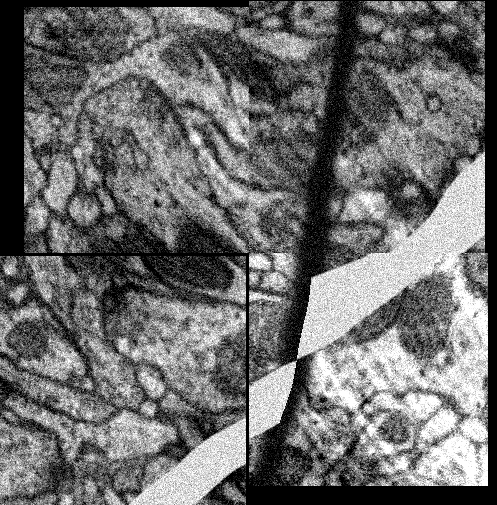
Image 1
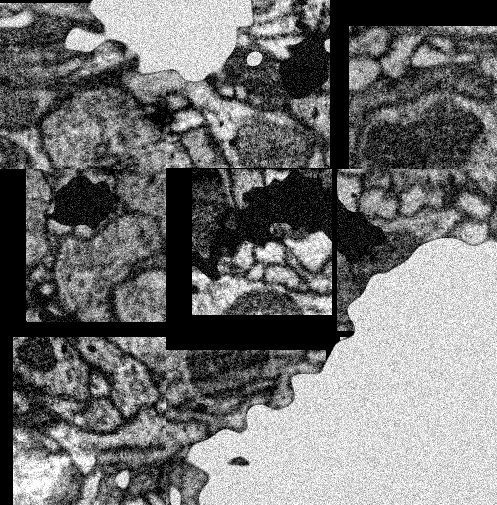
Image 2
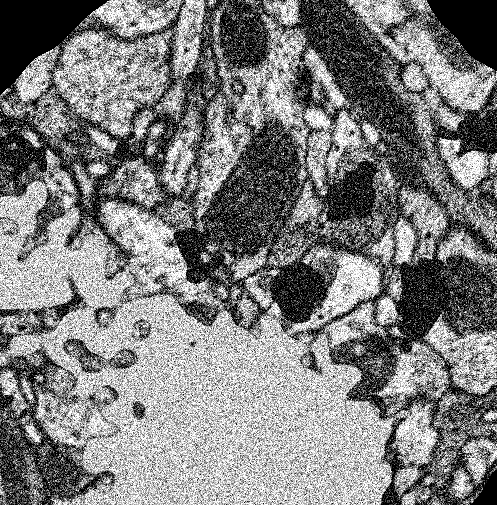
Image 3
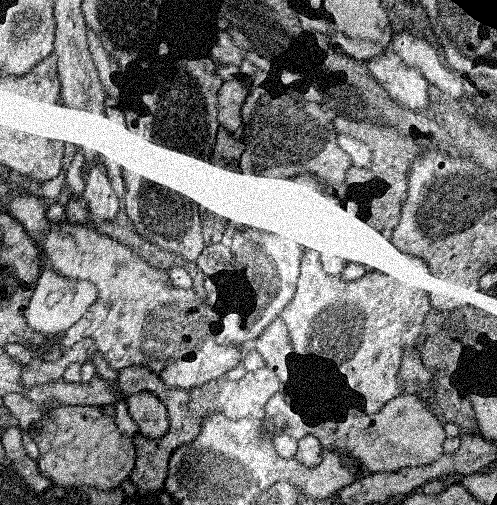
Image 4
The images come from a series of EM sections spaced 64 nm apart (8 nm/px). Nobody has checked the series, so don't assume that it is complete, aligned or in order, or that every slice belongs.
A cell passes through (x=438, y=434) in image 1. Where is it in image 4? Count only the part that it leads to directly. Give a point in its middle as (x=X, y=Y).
(x=229, y=464)

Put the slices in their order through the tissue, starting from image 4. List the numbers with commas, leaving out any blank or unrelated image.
4, 3, 2, 1

